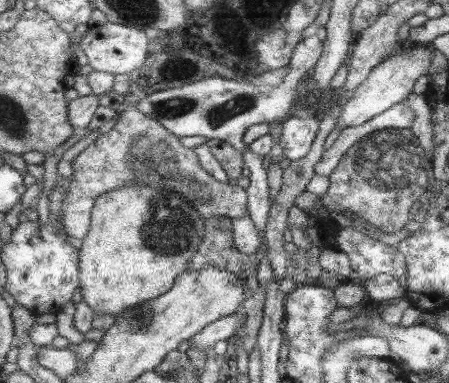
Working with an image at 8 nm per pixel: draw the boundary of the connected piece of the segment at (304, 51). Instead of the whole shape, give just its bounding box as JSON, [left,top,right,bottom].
[134,22,325,155]

